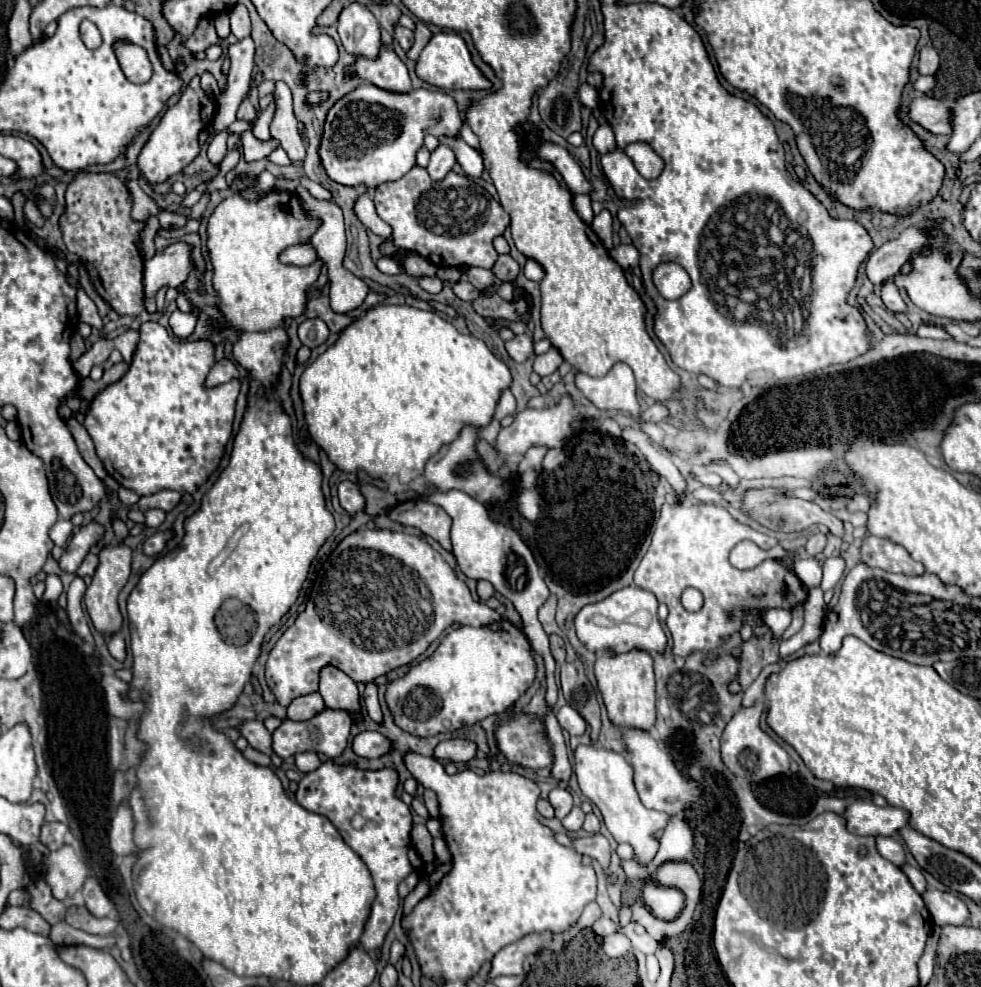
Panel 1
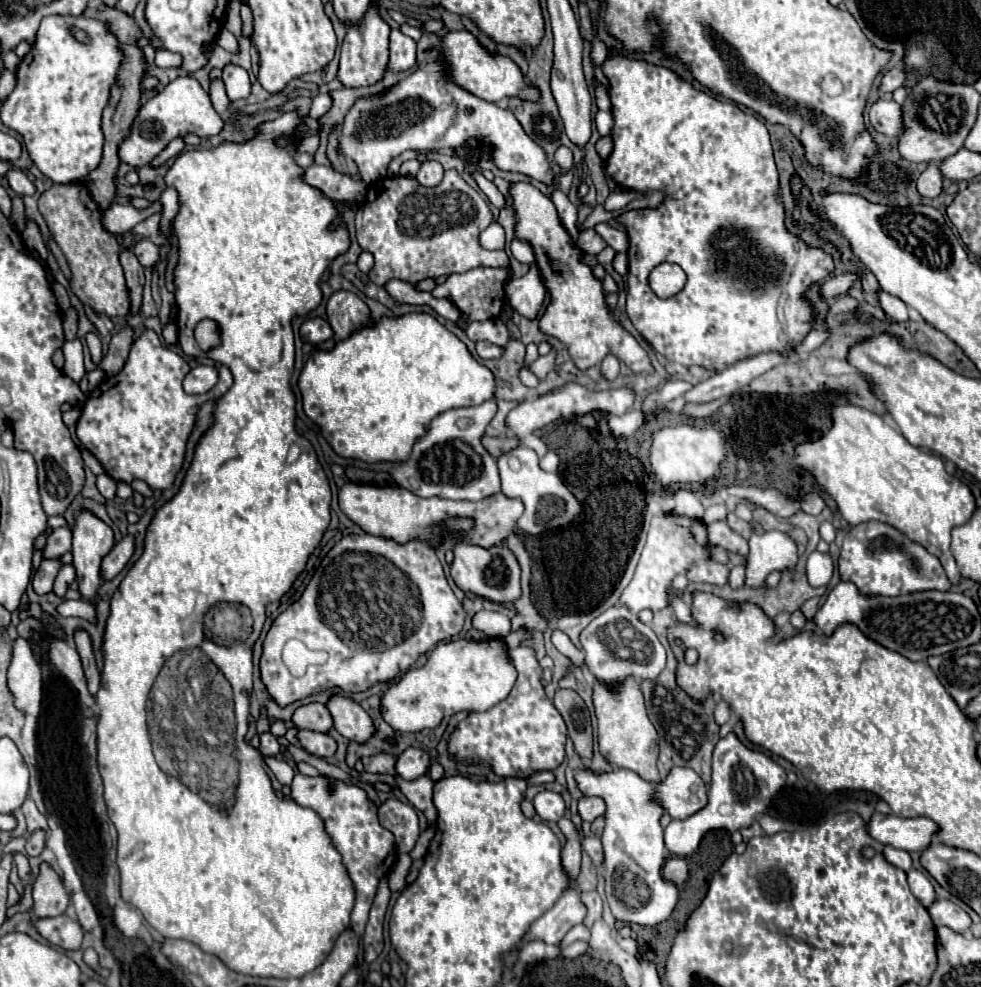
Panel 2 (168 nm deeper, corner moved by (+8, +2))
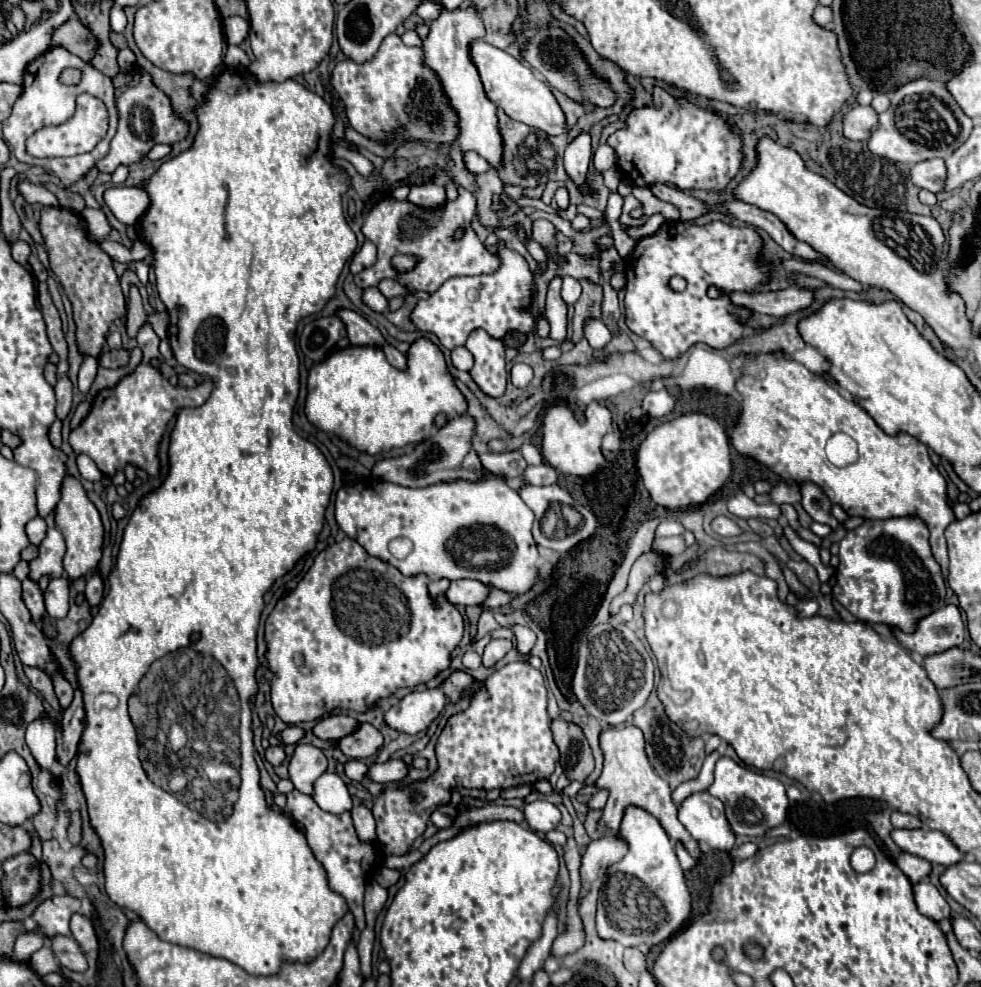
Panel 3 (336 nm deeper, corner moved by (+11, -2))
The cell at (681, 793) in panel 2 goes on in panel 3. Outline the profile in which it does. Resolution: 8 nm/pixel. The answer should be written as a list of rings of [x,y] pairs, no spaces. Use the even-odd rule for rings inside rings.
[[[708,792],[690,794],[678,806],[678,818],[698,842],[706,842],[706,846],[726,852],[735,847],[736,836],[728,826],[722,802]]]

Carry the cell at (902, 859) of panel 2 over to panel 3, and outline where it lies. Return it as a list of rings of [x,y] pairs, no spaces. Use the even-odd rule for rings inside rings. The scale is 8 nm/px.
[[[900,852],[900,856],[896,858],[896,866],[908,876],[908,880],[912,884],[924,880],[930,874],[930,862],[922,860],[914,854],[908,854],[908,852]]]

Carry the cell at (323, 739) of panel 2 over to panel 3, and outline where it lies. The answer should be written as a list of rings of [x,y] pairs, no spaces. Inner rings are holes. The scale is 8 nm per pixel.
[[[298,744],[288,766],[294,788],[304,794],[312,794],[312,784],[320,774],[326,772],[326,766],[328,762],[320,748],[312,744]]]

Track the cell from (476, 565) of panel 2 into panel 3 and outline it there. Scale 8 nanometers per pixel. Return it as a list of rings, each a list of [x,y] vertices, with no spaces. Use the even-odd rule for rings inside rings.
[[[462,578],[462,580],[452,580],[450,582],[450,588],[446,590],[446,598],[450,604],[458,606],[470,606],[470,604],[482,604],[492,592],[492,586],[490,584],[484,584],[480,580],[468,580],[468,578]]]

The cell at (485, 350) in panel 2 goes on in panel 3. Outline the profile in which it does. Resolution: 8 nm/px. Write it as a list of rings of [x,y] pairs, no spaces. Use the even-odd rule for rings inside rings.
[[[464,346],[454,348],[452,350],[452,364],[458,370],[470,370],[472,368],[472,354],[468,352],[468,348],[464,348]]]

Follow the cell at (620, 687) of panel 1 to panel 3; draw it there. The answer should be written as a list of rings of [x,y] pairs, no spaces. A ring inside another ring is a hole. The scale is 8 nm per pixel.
[[[630,722],[622,724],[622,726],[610,726],[608,730],[602,730],[602,734],[600,734],[600,748],[602,748],[602,754],[604,754],[604,768],[602,768],[602,774],[600,774],[596,784],[600,788],[606,788],[610,792],[610,796],[608,796],[608,802],[606,802],[606,806],[602,810],[602,816],[598,820],[598,832],[616,830],[620,826],[624,808],[628,804],[634,804],[634,806],[640,806],[640,808],[648,810],[652,816],[656,816],[660,820],[660,824],[664,826],[664,830],[668,832],[668,836],[672,840],[684,842],[688,852],[698,858],[700,856],[698,842],[692,840],[692,836],[688,836],[686,828],[680,824],[680,820],[676,816],[678,808],[670,798],[670,788],[654,772],[654,768],[652,768],[652,764],[650,764],[650,760],[644,752],[644,734],[642,734],[642,730],[634,724],[630,724]]]

